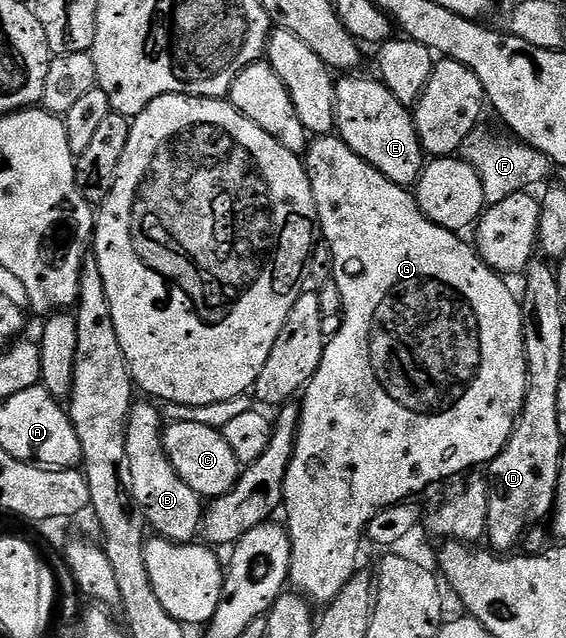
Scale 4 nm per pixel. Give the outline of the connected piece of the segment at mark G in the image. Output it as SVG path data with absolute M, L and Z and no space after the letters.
M336 134L316 137L304 153L303 163L309 171L309 190L317 207L319 232L333 255L331 280L332 283L337 283L337 292L341 295L342 316L337 333L328 337L319 370L315 370L311 382L299 400L301 421L297 423L297 445L287 466L283 520L291 538L289 584L310 601L328 602L335 598L335 594L339 594L339 590L343 590L343 586L347 586L354 572L358 571L357 551L361 548L361 540L363 544L363 537L375 514L393 504L408 501L416 492L421 492L440 480L452 481L470 470L480 469L477 468L480 464L481 467L489 465L501 453L503 446L507 446L527 394L527 362L523 346L521 301L515 292L513 296L512 290L505 285L508 283L483 263L477 255L476 247L470 241L468 244L467 241L461 240L465 238L458 233L431 222L421 213L416 195L410 189L401 188L383 174L379 174L375 166L359 158L359 154L355 154L355 150L347 147Z

